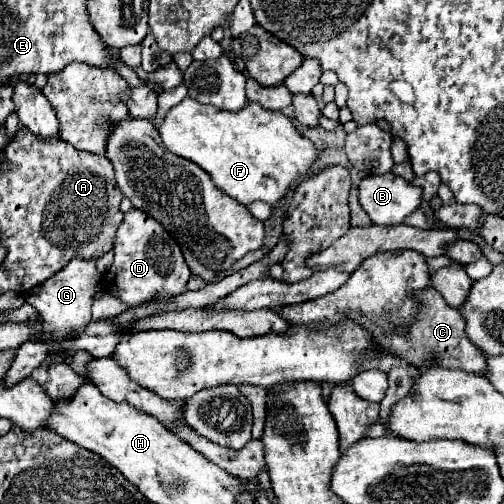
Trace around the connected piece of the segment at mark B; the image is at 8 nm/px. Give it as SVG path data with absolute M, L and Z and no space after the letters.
M392 172L380 174L380 176L366 176L360 180L358 188L360 188L358 190L360 206L364 208L364 212L370 216L370 220L374 224L382 224L382 226L402 224L406 216L410 216L414 210L418 210L420 200L422 200L422 192L418 186L408 184L402 176L394 176Z

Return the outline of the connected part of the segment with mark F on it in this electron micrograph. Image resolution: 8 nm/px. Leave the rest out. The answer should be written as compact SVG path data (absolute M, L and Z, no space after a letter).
M186 96L166 112L158 132L172 154L198 164L210 174L216 188L240 204L256 200L266 204L278 202L292 190L300 174L310 172L316 160L316 148L296 132L288 116L282 112L268 112L256 102L248 102L240 112L224 112Z

